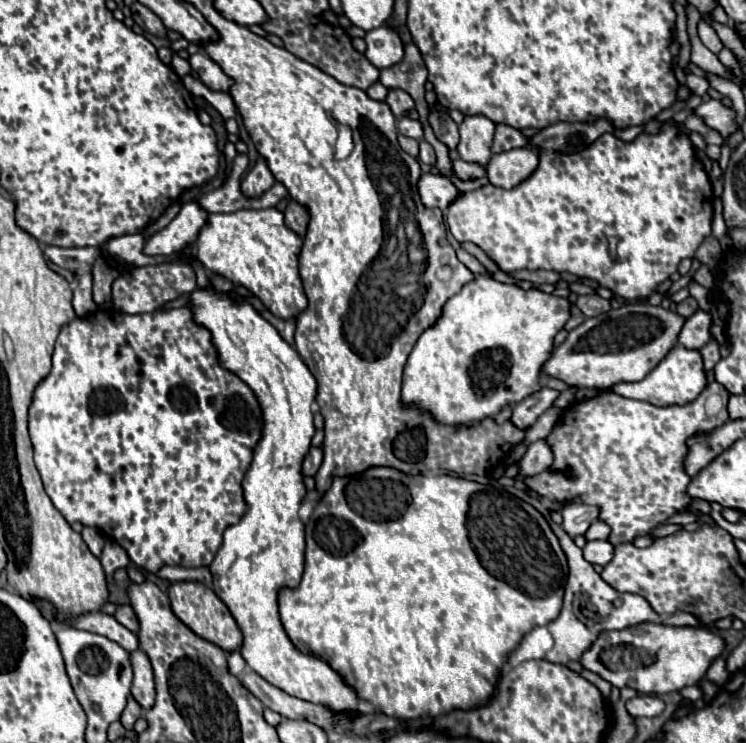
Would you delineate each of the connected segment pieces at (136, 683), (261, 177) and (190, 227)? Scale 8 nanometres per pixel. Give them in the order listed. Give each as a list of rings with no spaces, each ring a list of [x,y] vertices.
[[[137,649],[137,653],[131,653],[131,663],[135,673],[131,695],[143,709],[151,709],[155,705],[155,683],[149,657],[141,649]]]
[[[259,159],[257,165],[241,181],[241,193],[245,197],[261,197],[273,183],[275,183],[273,173],[269,171],[267,163],[263,159]]]
[[[197,201],[185,203],[177,213],[177,217],[145,243],[143,251],[147,255],[177,253],[197,241],[197,235],[207,225],[207,221],[209,221],[209,211],[205,211]]]

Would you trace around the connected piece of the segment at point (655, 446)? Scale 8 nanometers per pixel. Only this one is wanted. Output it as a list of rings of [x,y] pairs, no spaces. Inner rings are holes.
[[[711,381],[705,391],[693,403],[687,405],[655,407],[645,401],[625,399],[611,391],[601,391],[597,397],[575,401],[563,411],[553,431],[545,437],[553,453],[553,465],[543,473],[523,479],[523,483],[529,485],[529,489],[539,493],[541,497],[559,503],[561,507],[565,507],[567,503],[597,505],[599,519],[611,527],[609,543],[613,545],[633,541],[641,535],[649,535],[671,515],[681,513],[691,505],[693,499],[687,495],[687,485],[691,477],[685,473],[685,457],[689,453],[687,441],[695,435],[707,435],[729,421],[727,399],[729,391],[721,383]]]

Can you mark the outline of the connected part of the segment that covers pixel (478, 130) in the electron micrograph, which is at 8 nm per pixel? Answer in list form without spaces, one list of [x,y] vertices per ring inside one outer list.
[[[483,115],[465,117],[465,121],[459,125],[461,141],[457,145],[457,153],[463,161],[477,163],[485,167],[491,159],[491,143],[493,143],[493,131],[495,123],[489,121]]]

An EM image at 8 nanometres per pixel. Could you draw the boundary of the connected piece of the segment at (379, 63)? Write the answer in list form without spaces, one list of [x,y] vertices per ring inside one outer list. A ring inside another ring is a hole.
[[[377,27],[365,35],[367,41],[367,51],[365,57],[377,67],[385,69],[401,61],[403,57],[403,43],[397,37],[397,33],[389,33],[389,29]]]

